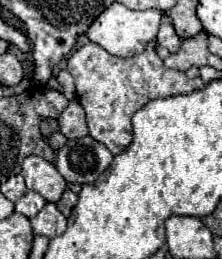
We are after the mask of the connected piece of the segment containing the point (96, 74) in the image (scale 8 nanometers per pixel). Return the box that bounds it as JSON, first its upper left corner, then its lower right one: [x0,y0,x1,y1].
[66,40,204,154]

